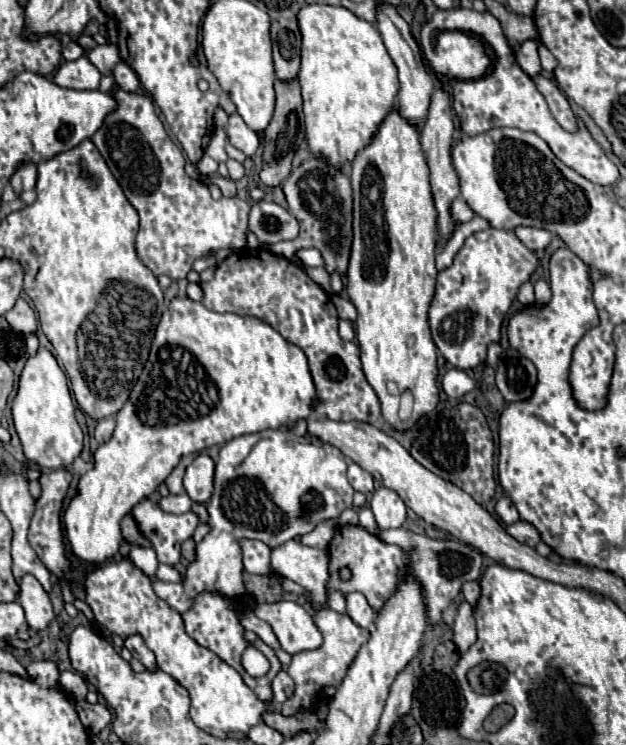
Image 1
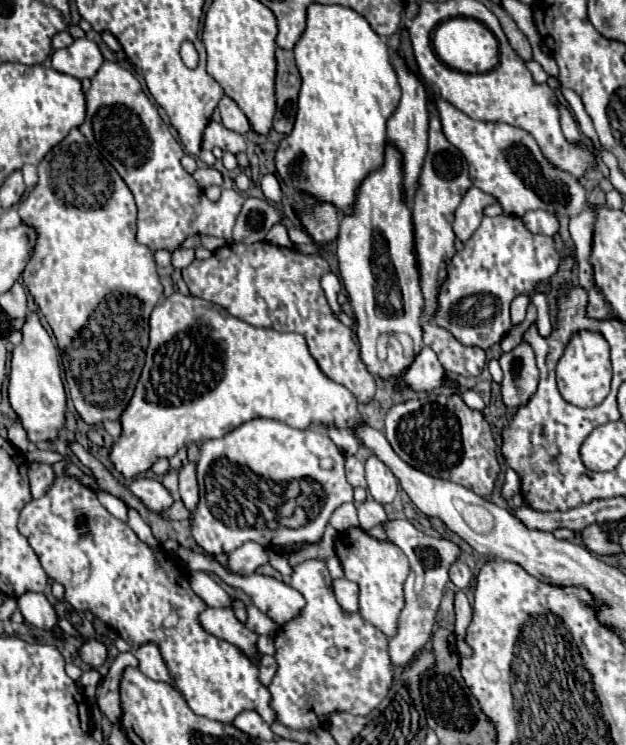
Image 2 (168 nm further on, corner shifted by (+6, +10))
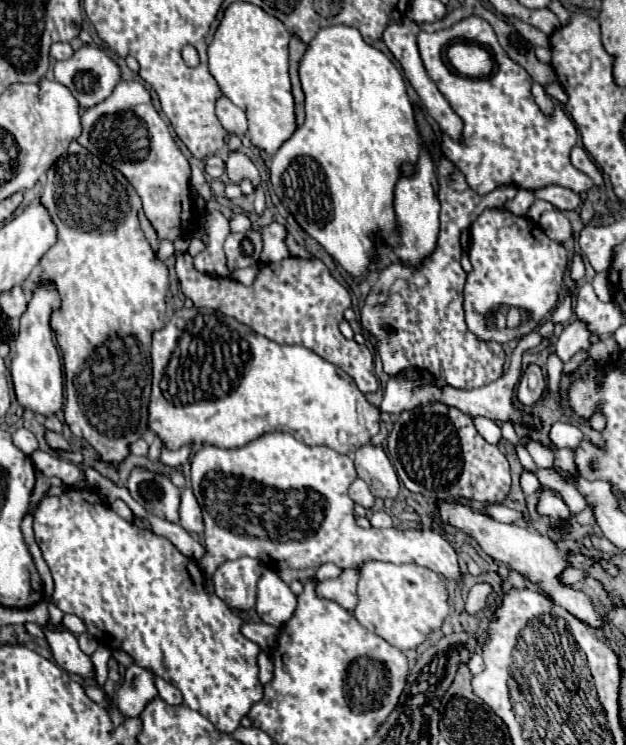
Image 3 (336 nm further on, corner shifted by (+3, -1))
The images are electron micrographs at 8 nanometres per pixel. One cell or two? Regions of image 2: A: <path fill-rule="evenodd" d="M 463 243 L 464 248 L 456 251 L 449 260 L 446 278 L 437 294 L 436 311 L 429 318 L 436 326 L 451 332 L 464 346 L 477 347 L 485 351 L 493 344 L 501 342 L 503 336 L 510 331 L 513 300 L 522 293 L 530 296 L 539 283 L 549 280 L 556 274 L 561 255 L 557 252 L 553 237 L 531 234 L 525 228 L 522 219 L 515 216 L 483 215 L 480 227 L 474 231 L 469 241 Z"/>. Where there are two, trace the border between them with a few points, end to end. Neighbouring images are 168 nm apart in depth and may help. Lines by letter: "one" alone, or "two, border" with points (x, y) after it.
A: one

